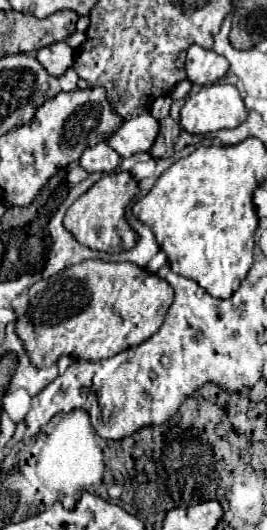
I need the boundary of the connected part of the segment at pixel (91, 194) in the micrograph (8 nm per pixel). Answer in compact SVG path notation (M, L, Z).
M129 172L103 176L73 202L73 206L67 210L63 218L63 226L67 232L71 232L71 236L79 244L91 250L101 250L109 254L131 250L135 246L135 232L125 222L125 208L135 194L137 194L137 182Z

